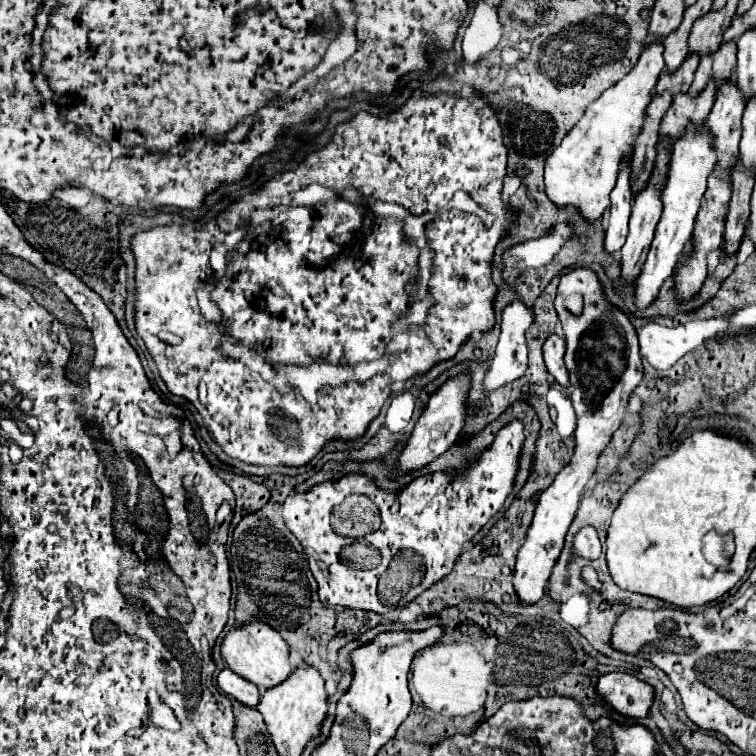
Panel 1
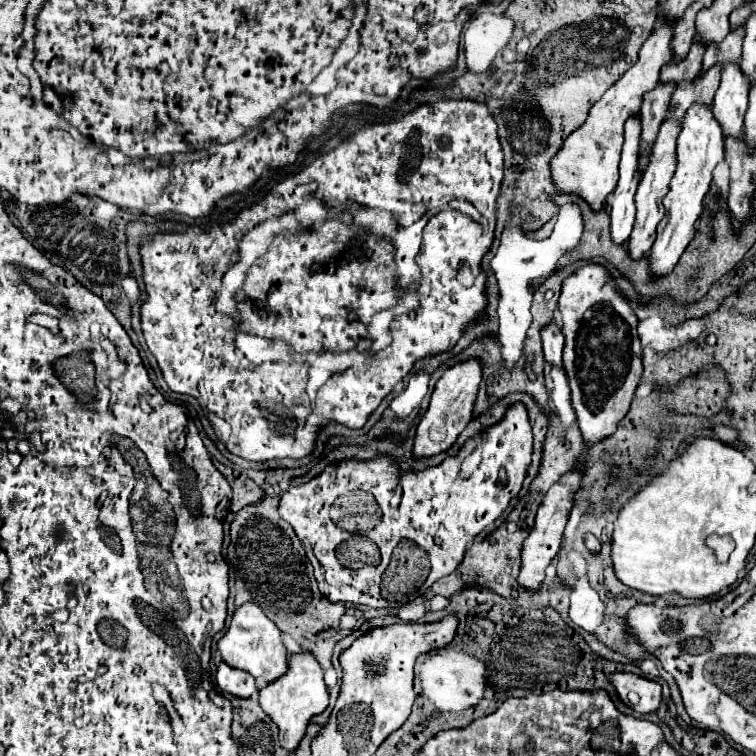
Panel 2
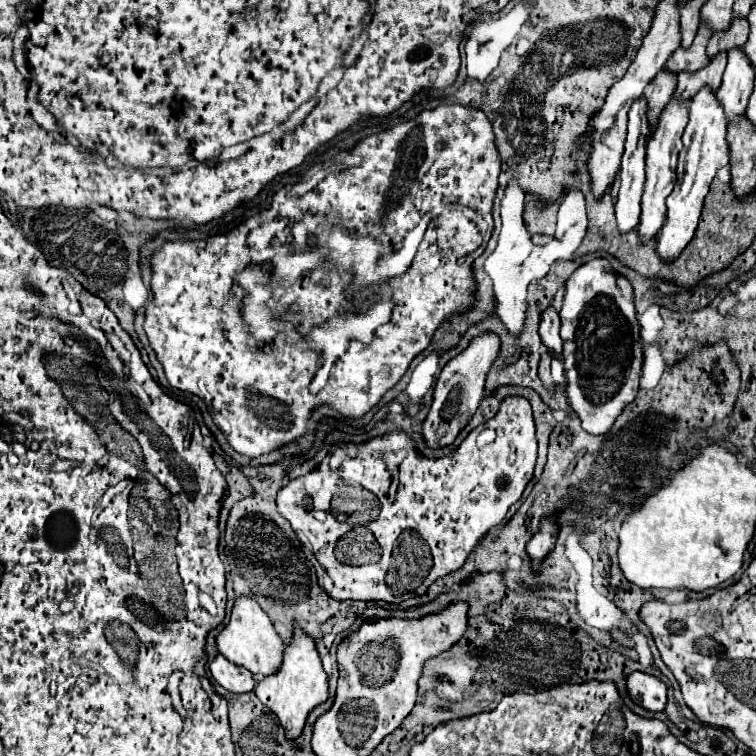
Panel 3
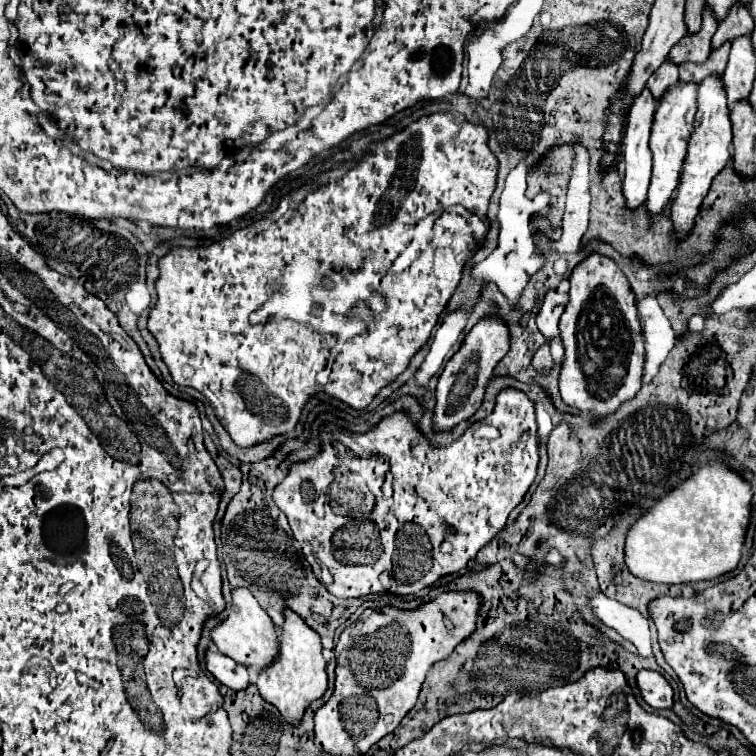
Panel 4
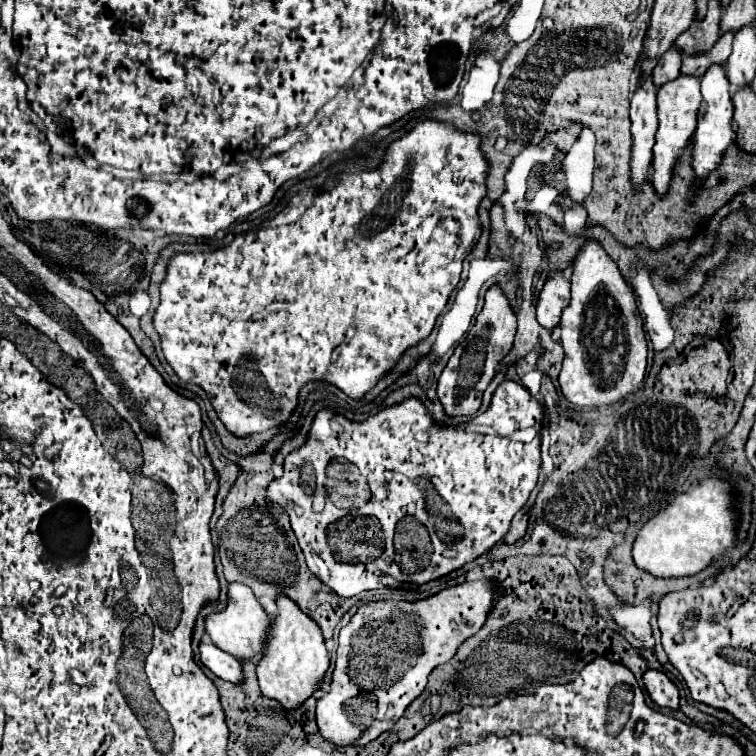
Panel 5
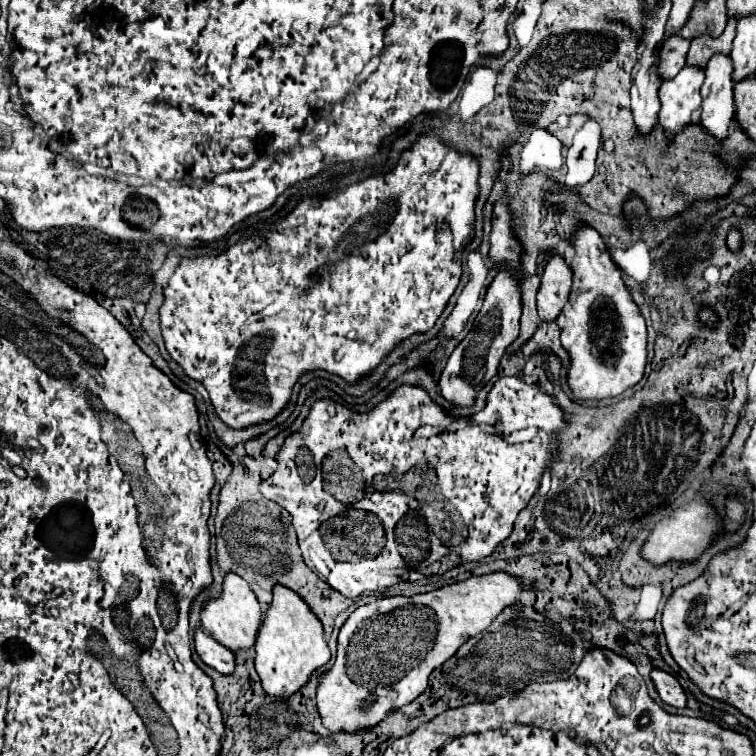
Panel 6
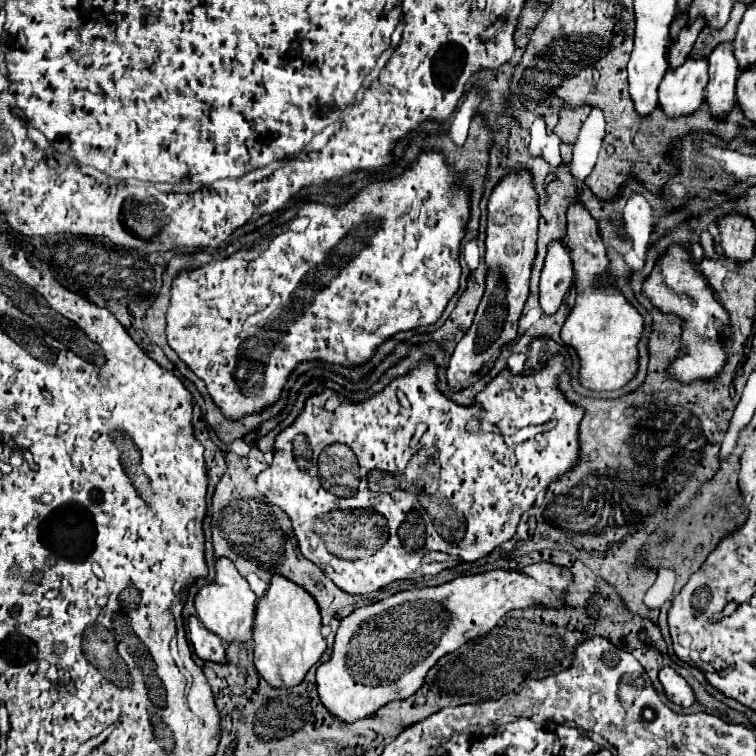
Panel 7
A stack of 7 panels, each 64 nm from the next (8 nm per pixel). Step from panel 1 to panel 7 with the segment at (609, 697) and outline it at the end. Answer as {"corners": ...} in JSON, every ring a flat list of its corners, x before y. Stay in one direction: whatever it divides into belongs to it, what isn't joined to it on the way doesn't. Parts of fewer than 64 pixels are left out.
{"corners":[[660,668,658,672,658,680,664,688,664,694,668,696,670,702,678,704,678,706,692,706,694,704,694,694,692,694,692,688,688,686,688,682,684,678,680,678,672,668]]}

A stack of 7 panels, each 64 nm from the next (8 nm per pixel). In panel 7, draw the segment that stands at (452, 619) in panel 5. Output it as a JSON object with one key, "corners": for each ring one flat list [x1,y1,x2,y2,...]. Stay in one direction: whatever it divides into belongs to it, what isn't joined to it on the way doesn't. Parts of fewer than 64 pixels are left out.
{"corners":[[532,564,528,570,492,570,476,576,458,576,442,586,398,592,380,602,356,608,340,622,330,662,322,664,316,672,320,702,332,718,346,724,374,716,384,704,392,700,406,700,416,694,416,690,422,688,428,670,442,656,458,650,464,642,476,636,488,634,506,612,528,606,562,606,564,586,568,586,568,582,572,582,572,578,568,578,560,566]]}

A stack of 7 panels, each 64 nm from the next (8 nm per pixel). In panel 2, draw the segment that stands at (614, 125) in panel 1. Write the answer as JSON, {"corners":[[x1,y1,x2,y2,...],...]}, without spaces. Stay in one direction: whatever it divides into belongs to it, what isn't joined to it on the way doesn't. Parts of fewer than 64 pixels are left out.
{"corners":[[656,26,652,36,644,42,638,62,612,86,606,94,590,108,586,122,574,130,556,154,550,160,552,184,558,194,576,194,580,196,592,210,602,210,608,194,616,188,618,182,618,162,620,162,620,146,624,144,624,124,628,118,640,114,642,98,658,84,660,68,670,62,672,50,672,26]]}

